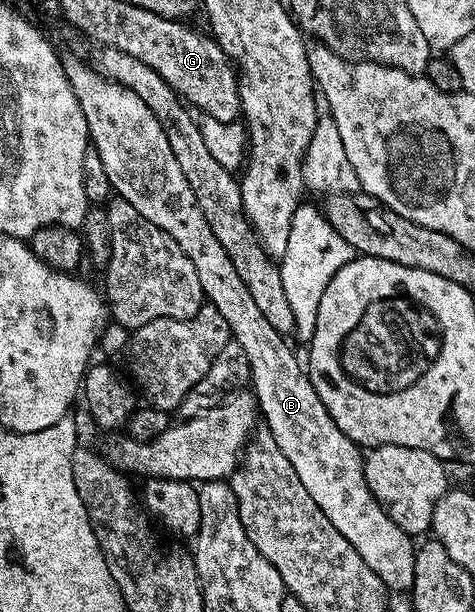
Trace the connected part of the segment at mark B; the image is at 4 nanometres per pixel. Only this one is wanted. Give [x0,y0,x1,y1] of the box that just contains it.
[63,58,415,591]

